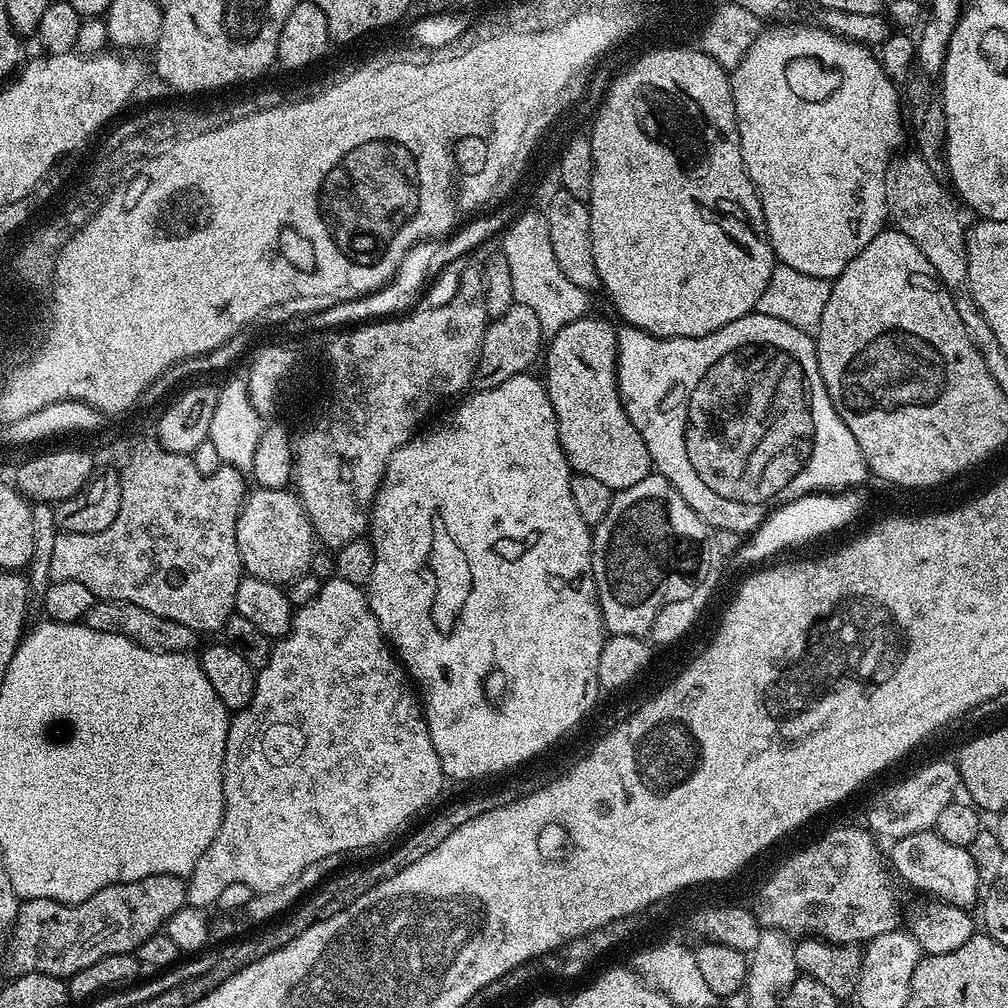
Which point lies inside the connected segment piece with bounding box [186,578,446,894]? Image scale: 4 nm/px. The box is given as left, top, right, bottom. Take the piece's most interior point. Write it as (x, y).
(333, 754)

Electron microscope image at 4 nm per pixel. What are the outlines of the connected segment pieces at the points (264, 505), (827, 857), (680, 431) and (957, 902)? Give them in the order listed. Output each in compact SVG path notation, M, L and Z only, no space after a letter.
M259 486L253 489L245 495L236 523L240 560L247 575L287 586L311 569L308 567L312 564L312 551L318 548L318 537L295 491Z
M829 827L821 840L816 840L813 844L806 845L801 852L794 853L777 872L776 870L773 871L763 881L763 884L755 889L754 895L756 895L756 901L751 901L750 907L756 913L756 921L759 922L761 929L773 928L774 930L782 930L786 935L793 938L819 938L829 940L831 944L851 944L853 946L863 946L869 940L878 938L878 934L897 931L901 927L900 900L896 897L895 890L892 889L893 877L890 875L890 868L886 863L885 853L884 856L880 853L880 848L876 843L878 843L878 840L875 835L866 836L862 832L854 832L851 828L847 831L837 832Z
M754 311L702 338L664 338L652 336L640 328L621 327L616 333L616 385L622 406L630 422L634 422L634 430L638 430L638 434L642 434L642 442L646 442L653 469L666 477L676 487L678 494L682 494L688 505L713 529L751 534L771 512L786 503L794 502L808 493L854 489L863 485L864 479L869 479L868 464L864 461L858 442L854 442L854 434L850 434L846 422L842 422L838 410L834 410L830 394L826 394L816 361L815 339L802 329L790 326L790 322Z
M935 830L910 834L901 840L891 841L890 868L897 877L901 876L912 888L920 892L929 892L929 897L959 908L971 909L972 903L982 896L980 888L980 868L969 849L953 846L946 842Z

